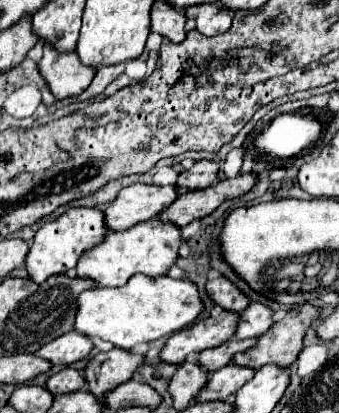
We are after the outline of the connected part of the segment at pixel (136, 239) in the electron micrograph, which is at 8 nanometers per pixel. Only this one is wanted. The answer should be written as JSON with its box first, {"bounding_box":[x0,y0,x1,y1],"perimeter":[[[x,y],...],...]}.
{"bounding_box":[77,217,181,287],"perimeter":[[[155,217],[131,229],[113,231],[107,235],[107,239],[103,239],[103,243],[99,243],[99,247],[91,247],[91,251],[85,251],[83,259],[79,259],[77,263],[77,277],[91,279],[103,287],[121,287],[135,273],[159,277],[165,275],[165,271],[177,261],[181,245],[181,229],[173,223],[163,223]]]}

